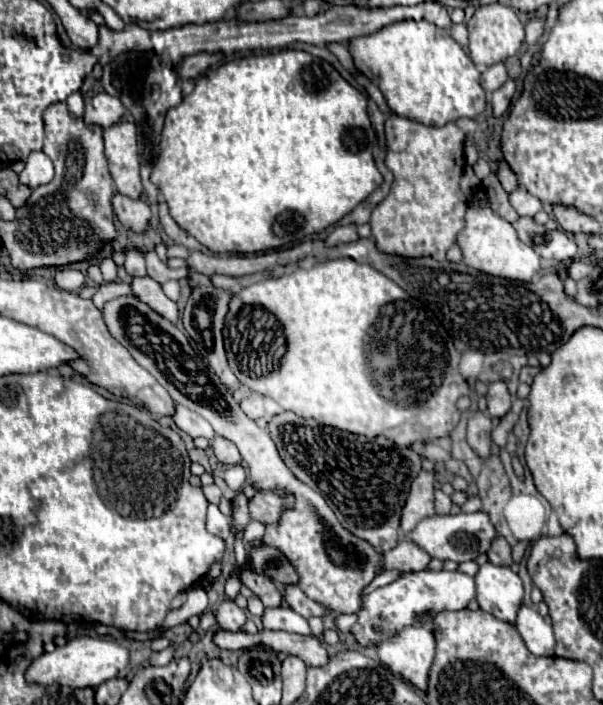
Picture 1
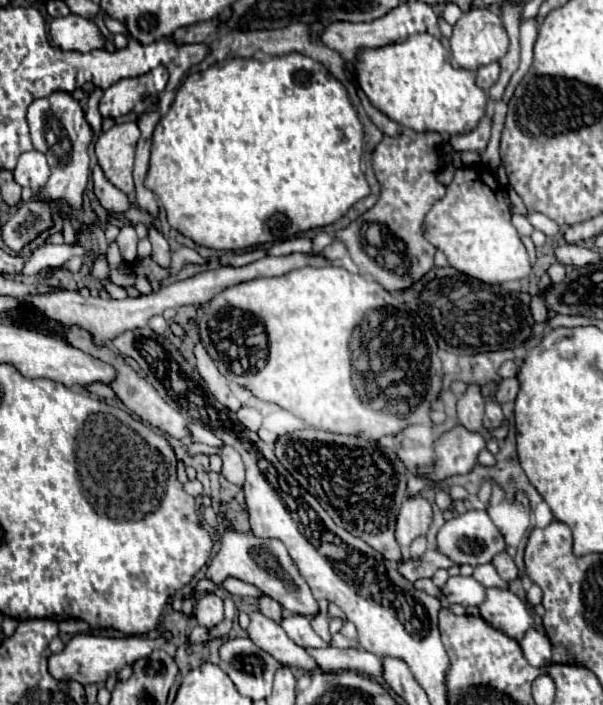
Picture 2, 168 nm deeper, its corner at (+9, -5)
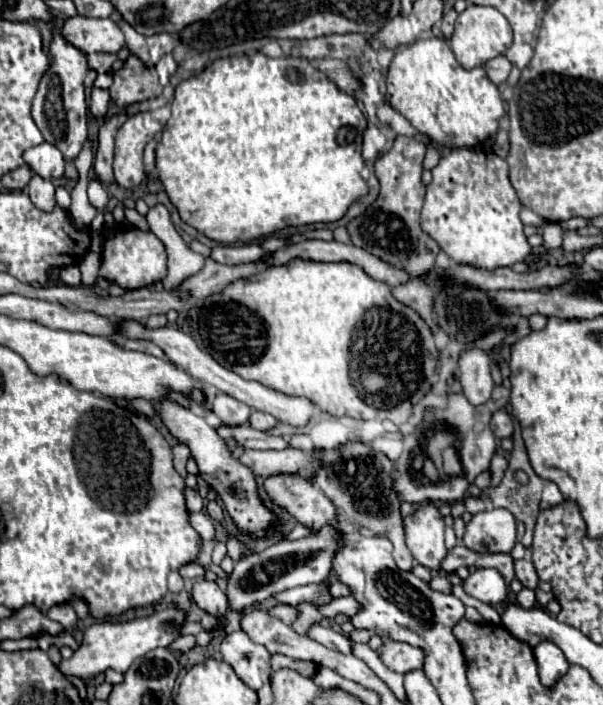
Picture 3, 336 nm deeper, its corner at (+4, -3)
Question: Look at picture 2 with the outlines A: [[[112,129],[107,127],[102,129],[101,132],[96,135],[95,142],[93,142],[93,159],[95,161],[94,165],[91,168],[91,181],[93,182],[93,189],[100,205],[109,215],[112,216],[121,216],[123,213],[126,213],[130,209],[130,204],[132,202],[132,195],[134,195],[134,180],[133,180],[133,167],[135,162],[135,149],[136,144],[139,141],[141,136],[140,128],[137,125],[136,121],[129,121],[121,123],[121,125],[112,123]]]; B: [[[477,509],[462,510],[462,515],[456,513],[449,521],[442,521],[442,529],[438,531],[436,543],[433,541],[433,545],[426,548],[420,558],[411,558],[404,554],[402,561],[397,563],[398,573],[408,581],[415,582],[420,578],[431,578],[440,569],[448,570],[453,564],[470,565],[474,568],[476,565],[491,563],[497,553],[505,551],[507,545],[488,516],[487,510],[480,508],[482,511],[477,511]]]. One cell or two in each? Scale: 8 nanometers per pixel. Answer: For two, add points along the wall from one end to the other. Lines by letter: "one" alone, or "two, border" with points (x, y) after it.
A: two, border (96, 162), (104, 176), (130, 197)
B: two, border (433, 544), (439, 552), (453, 563)

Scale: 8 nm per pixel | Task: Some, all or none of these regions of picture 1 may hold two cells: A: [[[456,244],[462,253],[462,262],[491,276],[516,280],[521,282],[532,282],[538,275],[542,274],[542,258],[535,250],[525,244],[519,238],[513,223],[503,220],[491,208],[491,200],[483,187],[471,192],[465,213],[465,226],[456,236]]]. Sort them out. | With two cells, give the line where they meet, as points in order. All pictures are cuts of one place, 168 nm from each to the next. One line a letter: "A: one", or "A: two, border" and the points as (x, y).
A: one

